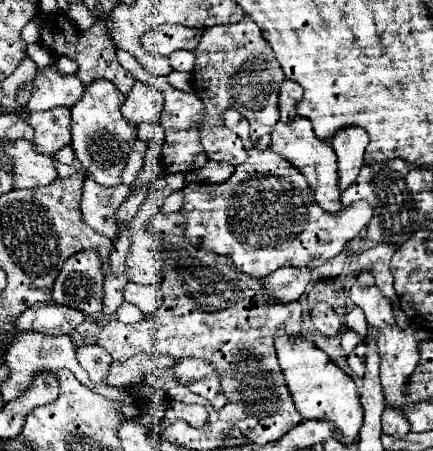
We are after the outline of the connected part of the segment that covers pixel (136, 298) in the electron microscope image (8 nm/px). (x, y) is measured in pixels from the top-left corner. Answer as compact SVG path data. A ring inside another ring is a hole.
M126 284L124 286L124 300L138 306L144 316L150 316L158 312L162 306L162 290L158 284L152 286L138 286L138 284Z

